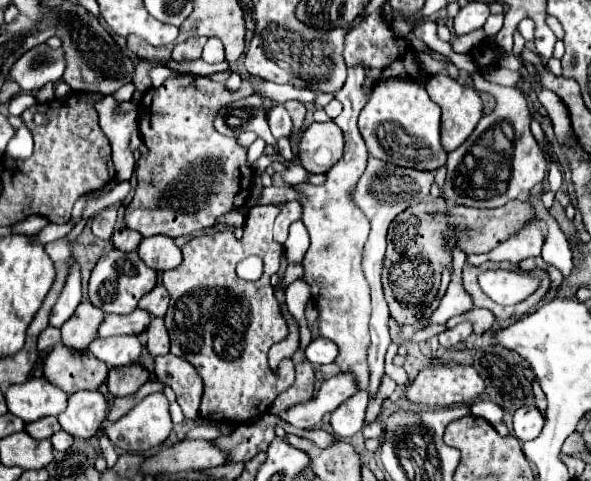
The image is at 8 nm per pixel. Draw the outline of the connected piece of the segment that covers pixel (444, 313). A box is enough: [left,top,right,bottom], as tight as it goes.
[423,250,473,329]

